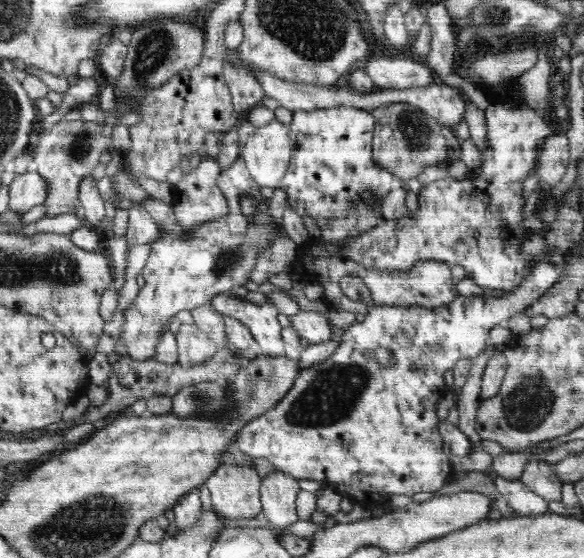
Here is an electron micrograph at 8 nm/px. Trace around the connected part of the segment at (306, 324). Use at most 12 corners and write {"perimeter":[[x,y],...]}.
{"perimeter":[[299,311],[288,318],[309,344],[335,337],[329,317]]}

